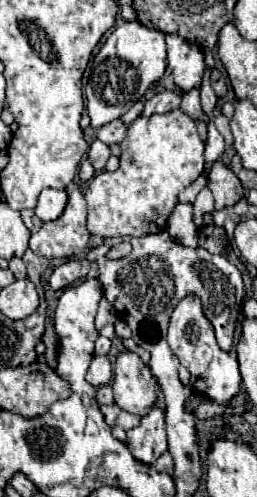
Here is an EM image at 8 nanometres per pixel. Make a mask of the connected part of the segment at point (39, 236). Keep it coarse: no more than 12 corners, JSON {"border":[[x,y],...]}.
{"border":[[68,190],[60,220],[32,234],[30,250],[72,258],[88,244],[86,198]]}

